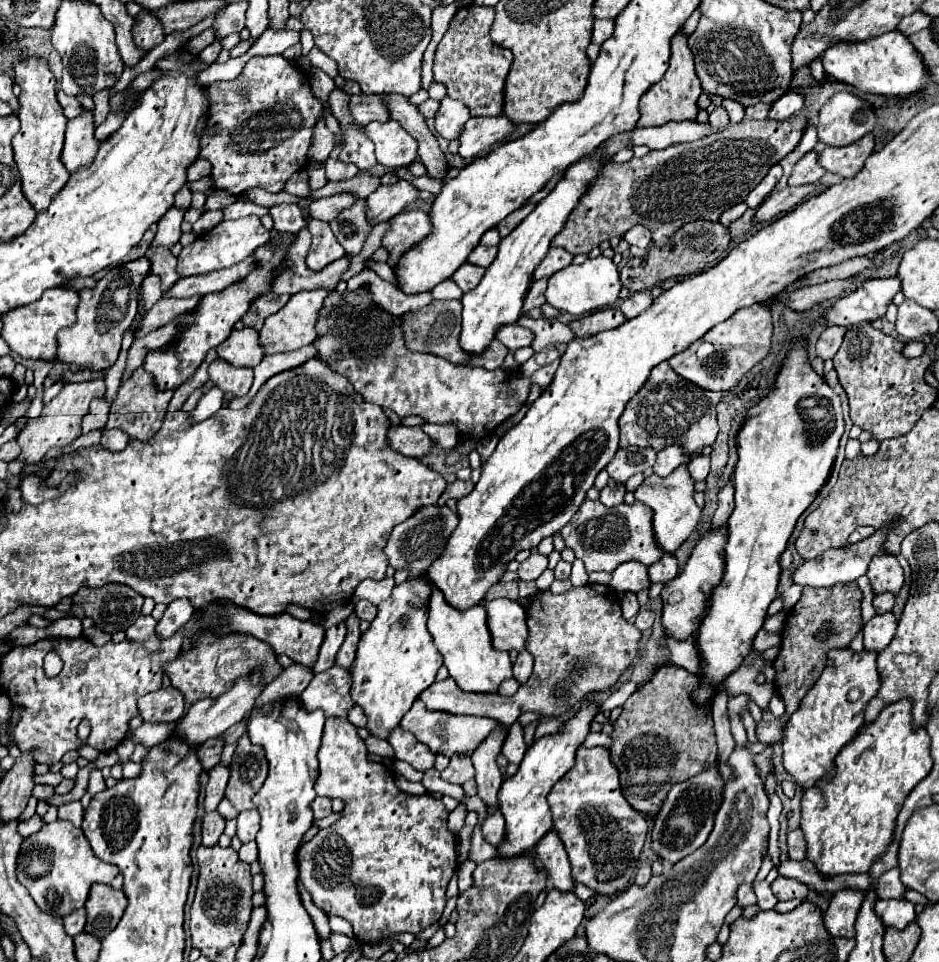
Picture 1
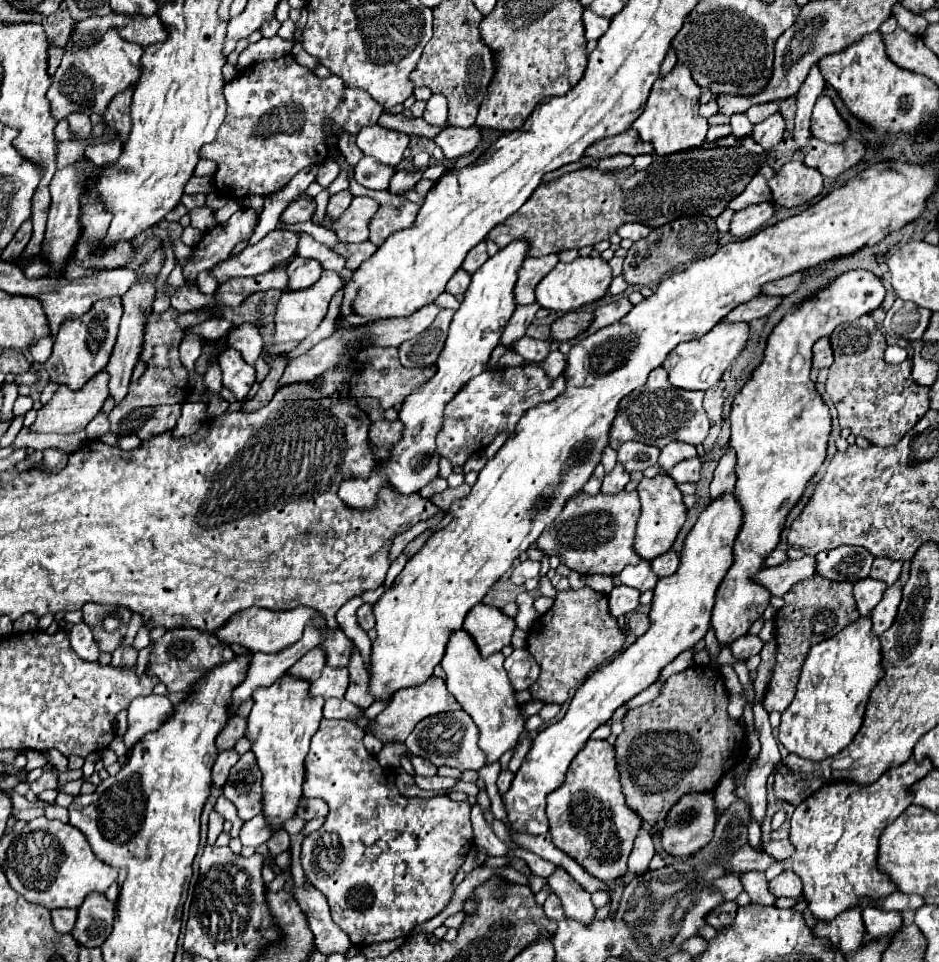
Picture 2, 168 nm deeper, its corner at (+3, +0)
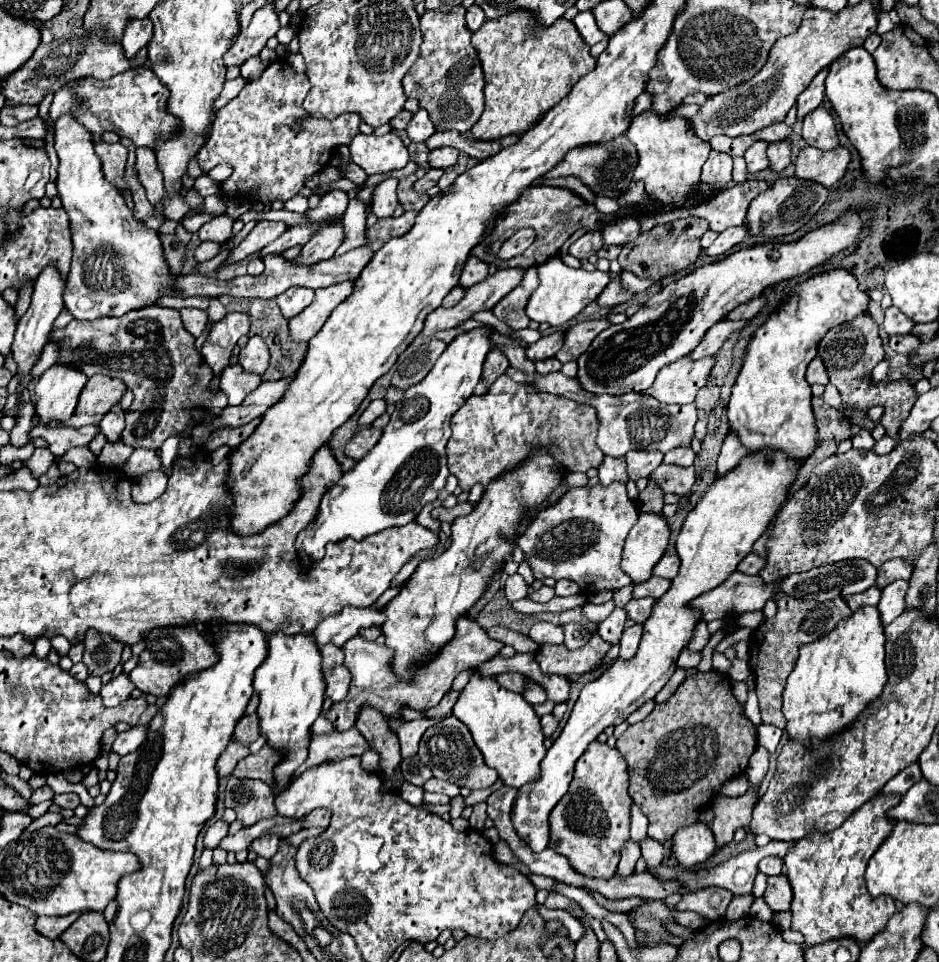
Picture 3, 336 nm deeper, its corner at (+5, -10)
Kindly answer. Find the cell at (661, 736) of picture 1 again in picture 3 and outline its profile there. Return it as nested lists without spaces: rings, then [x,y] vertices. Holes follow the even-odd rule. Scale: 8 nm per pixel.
[[[707,671],[687,677],[665,703],[655,705],[641,723],[631,725],[617,739],[617,749],[625,757],[629,769],[629,795],[643,807],[643,813],[649,819],[649,837],[667,843],[677,829],[695,823],[699,813],[707,809],[711,799],[719,793],[721,785],[747,769],[755,747],[757,727],[747,719],[741,703],[735,699],[729,675]]]

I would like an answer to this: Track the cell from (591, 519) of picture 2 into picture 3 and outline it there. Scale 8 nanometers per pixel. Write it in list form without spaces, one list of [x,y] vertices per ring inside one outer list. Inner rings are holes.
[[[619,481],[607,487],[597,483],[595,487],[569,489],[557,505],[537,515],[525,535],[517,539],[517,545],[525,553],[533,577],[539,581],[545,577],[553,577],[555,581],[569,579],[575,581],[585,595],[601,589],[621,589],[631,585],[631,579],[627,579],[619,563],[625,537],[637,523],[637,517],[639,509]]]

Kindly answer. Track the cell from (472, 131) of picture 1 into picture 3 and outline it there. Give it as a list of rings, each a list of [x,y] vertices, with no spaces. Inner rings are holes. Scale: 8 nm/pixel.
[[[439,147],[439,149],[433,149],[429,153],[429,167],[437,167],[437,169],[449,169],[455,165],[457,161],[457,155],[459,151],[453,149],[453,147]]]

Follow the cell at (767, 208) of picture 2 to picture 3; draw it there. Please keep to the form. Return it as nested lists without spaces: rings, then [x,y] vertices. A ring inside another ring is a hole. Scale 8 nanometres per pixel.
[[[729,227],[727,231],[723,231],[705,251],[705,255],[709,257],[721,257],[727,255],[727,251],[731,247],[735,247],[739,241],[743,241],[747,237],[747,227]]]

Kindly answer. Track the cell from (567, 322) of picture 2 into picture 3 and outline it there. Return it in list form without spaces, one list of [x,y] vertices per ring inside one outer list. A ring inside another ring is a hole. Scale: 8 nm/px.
[[[557,331],[557,333],[553,333],[553,335],[547,335],[547,337],[541,337],[537,343],[533,343],[533,345],[527,345],[527,349],[525,349],[525,355],[527,355],[527,359],[529,361],[543,361],[543,359],[551,359],[551,357],[555,357],[555,353],[559,351],[559,347],[563,345],[561,341],[563,341],[563,331]]]

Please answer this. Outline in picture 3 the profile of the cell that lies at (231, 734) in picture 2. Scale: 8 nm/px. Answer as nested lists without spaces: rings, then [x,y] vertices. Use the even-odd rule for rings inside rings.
[[[251,713],[251,715],[243,715],[243,719],[237,723],[233,739],[239,739],[243,745],[251,745],[259,737],[259,733],[261,731],[259,731],[257,713]]]

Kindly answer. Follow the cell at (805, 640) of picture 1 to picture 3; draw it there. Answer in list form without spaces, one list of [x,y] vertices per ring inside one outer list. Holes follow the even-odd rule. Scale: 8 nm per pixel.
[[[775,593],[777,603],[777,615],[771,619],[765,619],[751,635],[749,639],[749,665],[753,669],[755,681],[757,681],[757,697],[761,707],[761,723],[775,725],[779,729],[785,729],[785,719],[781,713],[781,693],[787,681],[787,675],[791,667],[795,665],[797,651],[805,643],[813,643],[815,639],[827,635],[835,629],[835,625],[851,615],[851,609],[847,607],[845,599],[831,599],[831,601],[801,601],[795,597],[789,597],[785,593]]]

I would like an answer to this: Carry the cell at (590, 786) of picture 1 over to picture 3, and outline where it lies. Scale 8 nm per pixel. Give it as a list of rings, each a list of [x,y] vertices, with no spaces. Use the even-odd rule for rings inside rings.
[[[593,741],[575,765],[575,777],[567,795],[551,811],[549,847],[565,855],[571,867],[583,875],[595,875],[599,879],[615,875],[621,847],[629,837],[629,809],[633,799],[627,789],[629,775],[623,755],[607,743]]]

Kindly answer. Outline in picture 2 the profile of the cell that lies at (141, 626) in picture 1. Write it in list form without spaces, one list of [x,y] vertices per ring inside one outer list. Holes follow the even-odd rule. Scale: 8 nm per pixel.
[[[119,645],[115,651],[113,651],[113,661],[111,665],[121,665],[121,667],[129,667],[137,661],[137,649],[133,645]]]

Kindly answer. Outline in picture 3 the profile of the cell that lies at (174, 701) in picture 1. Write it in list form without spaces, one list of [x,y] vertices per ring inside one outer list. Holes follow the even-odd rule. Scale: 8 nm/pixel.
[[[141,725],[141,727],[131,727],[129,731],[117,735],[117,739],[113,741],[111,751],[117,753],[117,755],[121,755],[121,757],[127,755],[127,753],[133,753],[133,751],[137,751],[137,747],[145,741],[145,737],[147,737],[147,727],[145,727],[145,725]]]

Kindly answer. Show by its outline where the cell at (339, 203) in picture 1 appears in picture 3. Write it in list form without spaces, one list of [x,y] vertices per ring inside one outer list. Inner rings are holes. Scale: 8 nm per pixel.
[[[261,221],[261,223],[257,223],[253,227],[253,231],[239,245],[235,245],[229,251],[229,257],[223,263],[233,265],[233,263],[239,263],[239,261],[247,259],[249,255],[261,251],[267,243],[275,241],[279,235],[283,235],[285,229],[287,229],[287,225],[281,223],[281,221]]]

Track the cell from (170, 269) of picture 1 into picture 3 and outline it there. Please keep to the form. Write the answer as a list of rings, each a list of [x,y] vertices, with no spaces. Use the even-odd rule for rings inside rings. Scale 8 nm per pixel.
[[[229,313],[223,321],[213,323],[207,341],[203,343],[201,355],[205,363],[213,369],[213,375],[219,377],[221,371],[229,365],[231,353],[239,341],[239,337],[249,333],[249,315],[245,313]]]

